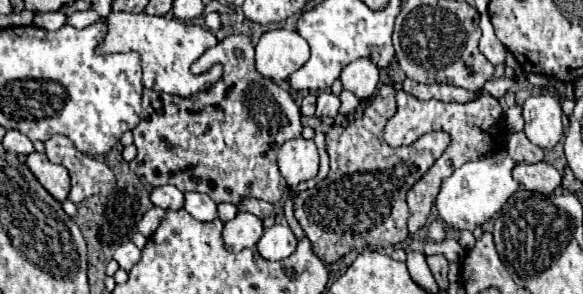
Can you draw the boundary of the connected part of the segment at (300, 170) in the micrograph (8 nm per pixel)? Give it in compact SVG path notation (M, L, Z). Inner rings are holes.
M302 137L284 143L278 153L280 173L290 187L314 179L318 175L318 161L318 149L314 141L306 141Z

